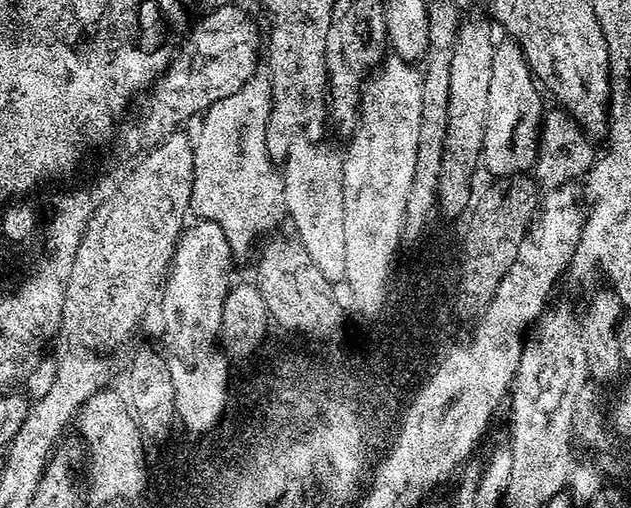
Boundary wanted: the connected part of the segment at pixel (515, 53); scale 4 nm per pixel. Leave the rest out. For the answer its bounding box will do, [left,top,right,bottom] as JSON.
[480,40,546,179]

